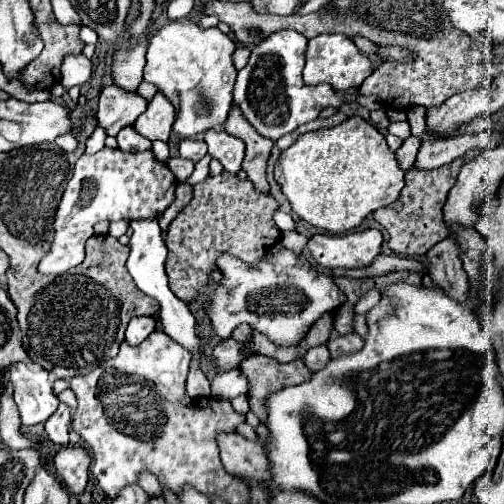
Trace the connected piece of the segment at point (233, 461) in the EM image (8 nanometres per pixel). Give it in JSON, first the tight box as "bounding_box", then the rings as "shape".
{"bounding_box":[218,434,272,486],"shape":[[[220,434],[218,436],[220,458],[228,474],[242,476],[246,480],[256,482],[258,486],[268,484],[272,478],[270,460],[260,444],[246,440],[240,434]]]}

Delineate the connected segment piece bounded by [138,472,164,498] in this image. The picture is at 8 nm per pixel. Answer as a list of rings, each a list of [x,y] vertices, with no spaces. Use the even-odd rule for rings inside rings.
[[[150,472],[142,474],[142,480],[138,480],[138,484],[140,484],[152,498],[164,498],[164,492],[162,492],[158,480],[156,480],[154,476],[150,476]]]

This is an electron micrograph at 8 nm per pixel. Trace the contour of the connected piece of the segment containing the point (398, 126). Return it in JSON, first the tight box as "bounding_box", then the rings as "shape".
{"bounding_box":[388,120,410,140],"shape":[[[404,120],[404,122],[392,122],[388,126],[388,132],[394,134],[394,136],[400,136],[402,140],[406,140],[410,136],[410,124]]]}

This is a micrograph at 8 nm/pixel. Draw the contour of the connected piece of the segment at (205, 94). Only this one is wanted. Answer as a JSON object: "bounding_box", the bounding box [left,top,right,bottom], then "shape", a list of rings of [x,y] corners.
{"bounding_box":[144,20,236,138],"shape":[[[182,20],[170,22],[156,30],[146,56],[144,80],[158,86],[160,92],[174,104],[174,132],[182,138],[194,138],[210,128],[222,126],[232,108],[232,90],[236,68],[232,54],[236,44],[218,28],[200,30],[198,24]]]}

